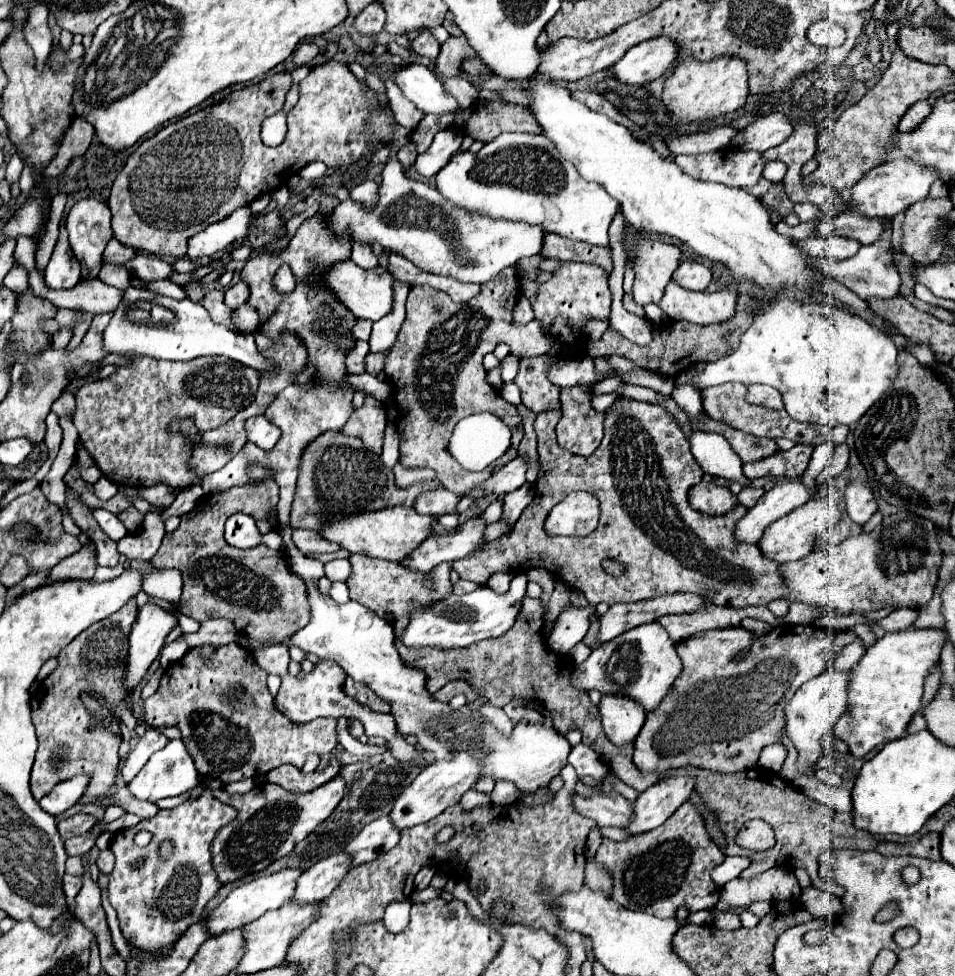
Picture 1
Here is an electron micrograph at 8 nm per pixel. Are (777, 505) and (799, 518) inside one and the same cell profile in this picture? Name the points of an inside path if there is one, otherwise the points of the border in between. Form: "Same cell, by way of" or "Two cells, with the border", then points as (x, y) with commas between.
Two cells, with the border (757, 544), (764, 536), (766, 529), (774, 521), (782, 519), (782, 517), (785, 517), (788, 513), (791, 513), (794, 509), (801, 507), (813, 498)

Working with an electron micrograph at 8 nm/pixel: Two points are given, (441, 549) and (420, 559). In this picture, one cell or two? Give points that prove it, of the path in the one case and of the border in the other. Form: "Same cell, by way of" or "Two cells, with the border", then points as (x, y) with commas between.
Same cell, by way of (433, 557)

